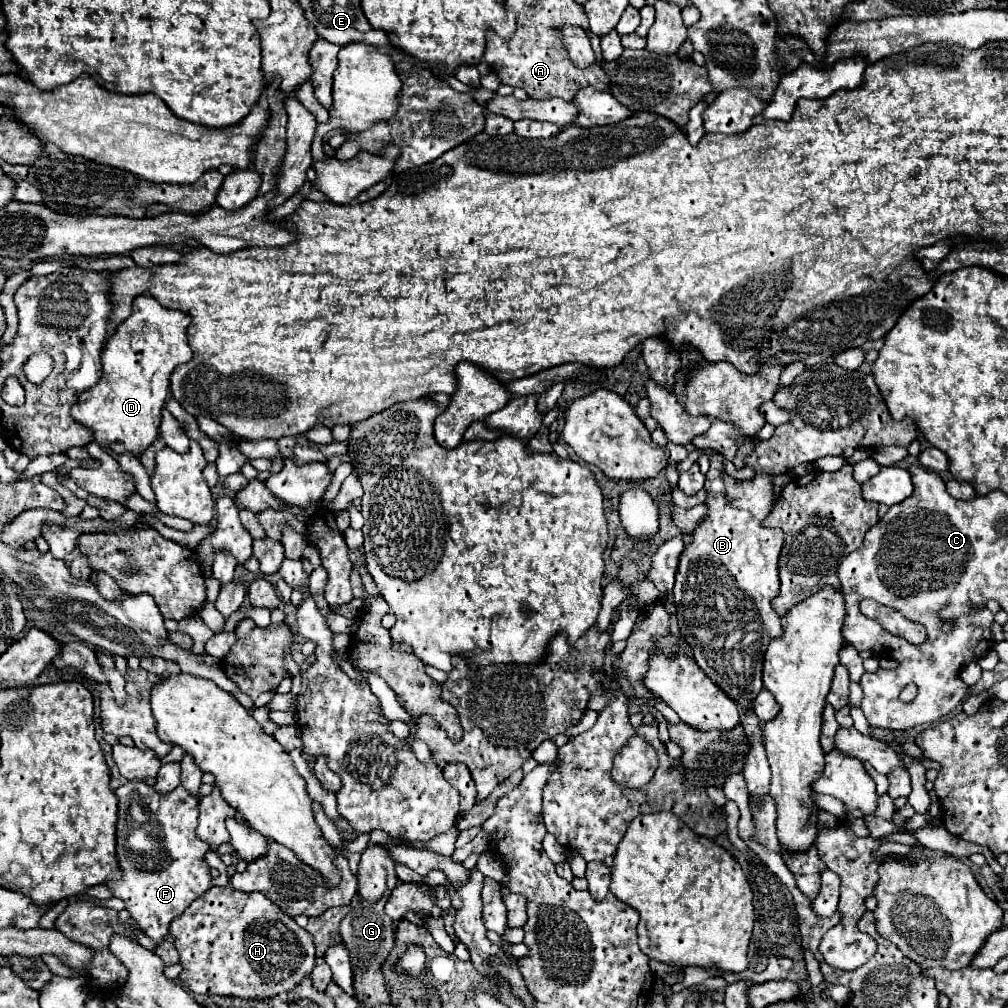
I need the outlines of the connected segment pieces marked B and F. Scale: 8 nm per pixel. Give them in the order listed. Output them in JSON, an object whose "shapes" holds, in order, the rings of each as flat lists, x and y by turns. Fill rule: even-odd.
{"shapes":[[[719,453,711,455,711,469,705,481,709,517,695,529,691,543,685,545,679,557,673,595,681,635,691,645,697,665,711,681,715,681,715,685,725,691,727,697,737,703,739,709,747,711,753,707,753,699,763,689,763,655,771,639,781,637,783,633,781,617,771,607,771,599,779,593,777,561,785,535,781,529,765,529,761,525,761,521,769,515,775,503,771,479,763,475,751,481,737,481,725,473,721,461,723,457]],[[133,780,121,785,119,789,115,789,115,795,131,797,118,798,116,851,119,865,123,869,123,877,119,881,109,883,109,887,115,897,125,901,127,911,137,921,137,925,145,929,145,935,159,943,155,953,165,961,165,965,173,965,179,961,179,953,175,945,165,943,163,937,169,933,171,921,179,917,193,899,211,889,209,867,203,861,203,855,211,847,195,833,199,817,199,797,191,795,181,785,167,795,156,793,153,787,142,780],[159,843,163,843,163,851,167,855,163,867,157,853],[143,854,147,855,145,859]]]}

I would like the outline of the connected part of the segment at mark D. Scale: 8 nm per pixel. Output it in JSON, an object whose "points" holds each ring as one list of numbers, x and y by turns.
{"points":[[139,295,133,301,133,313,129,315,129,319,125,319,125,323,117,327,115,335,111,335,105,343,101,353,103,375,95,387,79,395,79,401,71,409,71,417,83,427,87,427,93,433,93,441,99,443,103,449,109,449,111,455,131,453,139,457,159,437,161,409,169,395,169,377,179,363,191,359,191,349,185,339,189,321,189,315,161,307,151,295]]}

